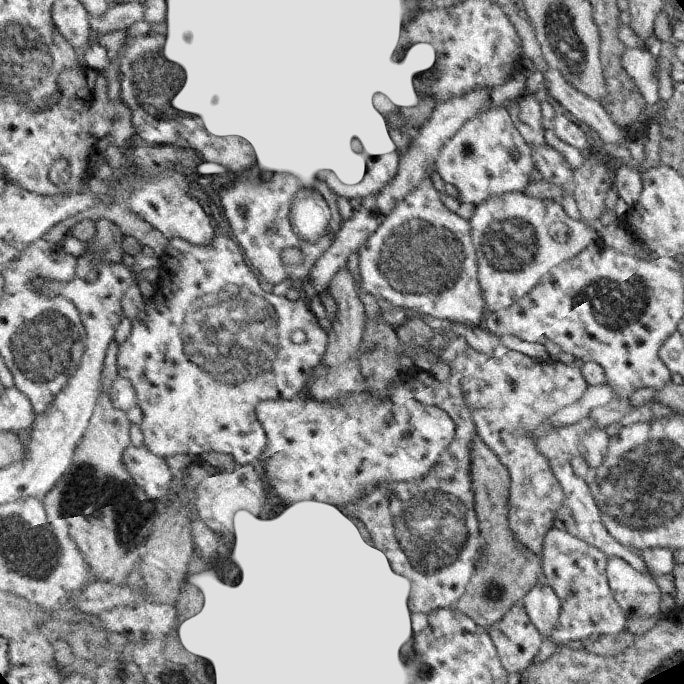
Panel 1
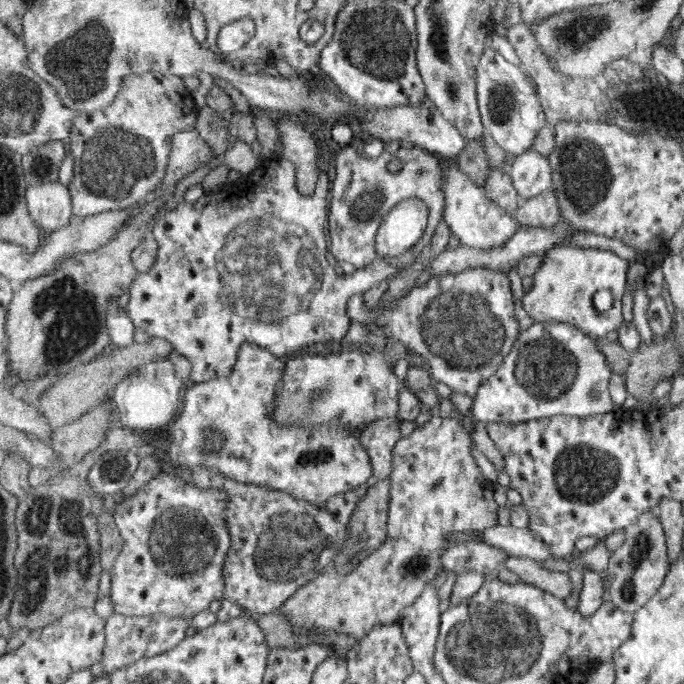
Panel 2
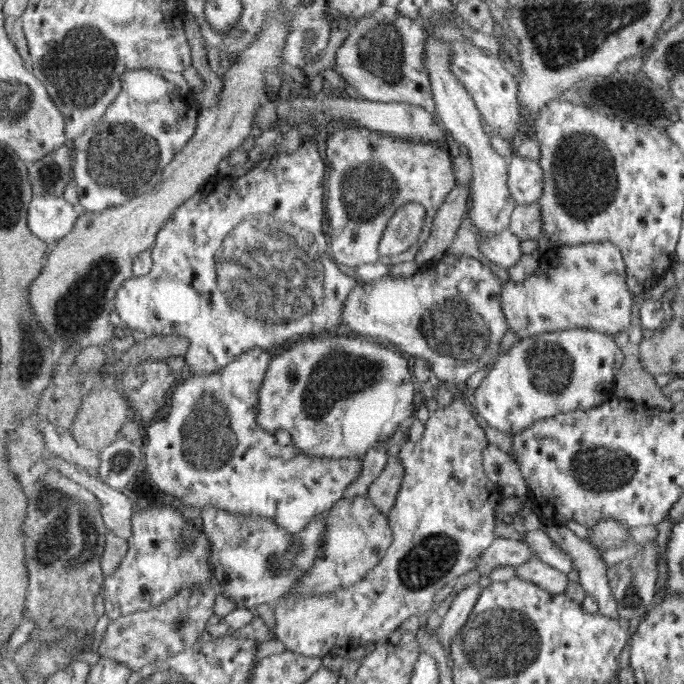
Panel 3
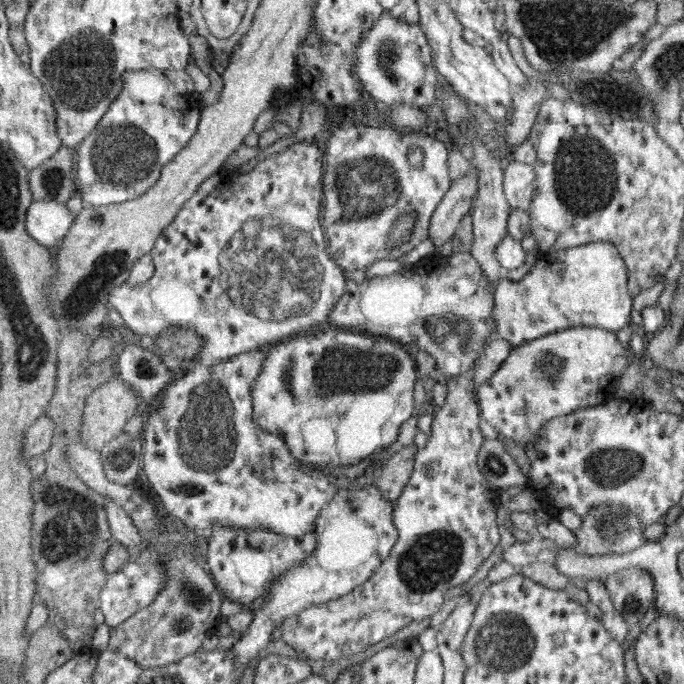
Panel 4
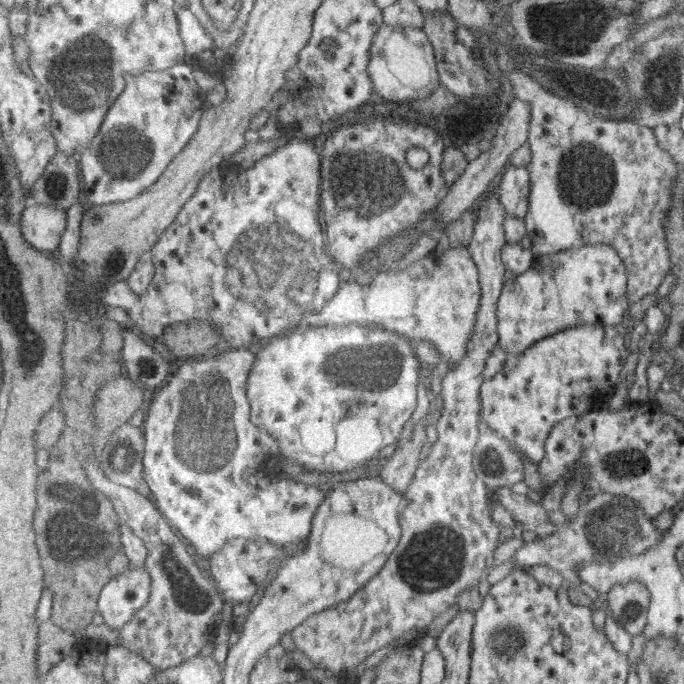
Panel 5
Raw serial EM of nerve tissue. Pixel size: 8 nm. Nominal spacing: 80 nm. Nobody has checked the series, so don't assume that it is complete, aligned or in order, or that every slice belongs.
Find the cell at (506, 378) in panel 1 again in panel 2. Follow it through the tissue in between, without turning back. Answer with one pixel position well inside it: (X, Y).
(438, 488)

